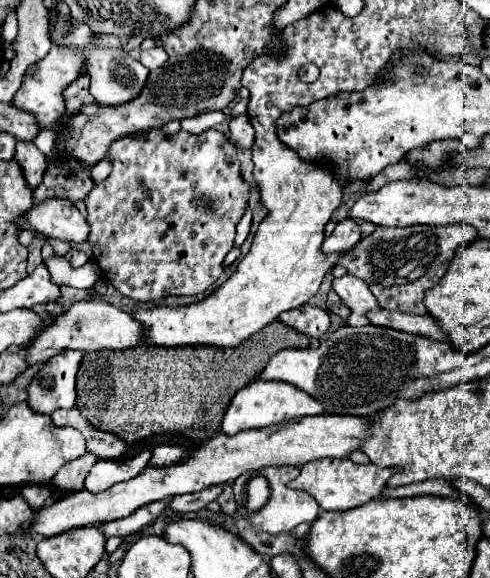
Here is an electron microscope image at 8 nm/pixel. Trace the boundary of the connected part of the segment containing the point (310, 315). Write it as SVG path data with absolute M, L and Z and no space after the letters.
M302 305L298 309L292 309L292 311L286 311L278 317L284 325L308 335L308 337L314 337L314 339L320 339L328 329L330 329L330 315L326 309L320 309L320 307L314 307L314 305Z

